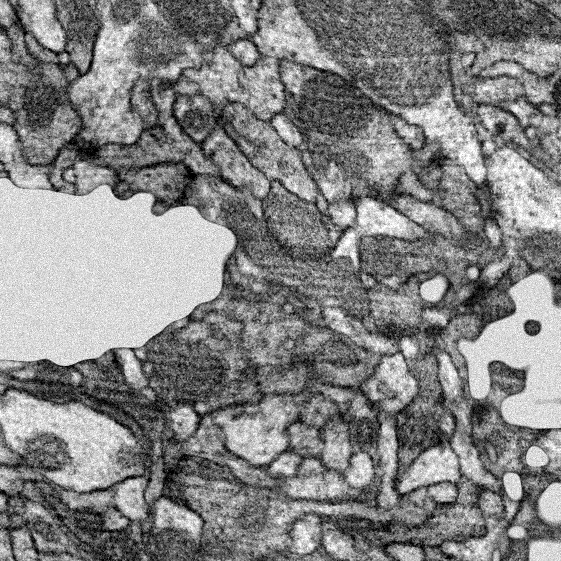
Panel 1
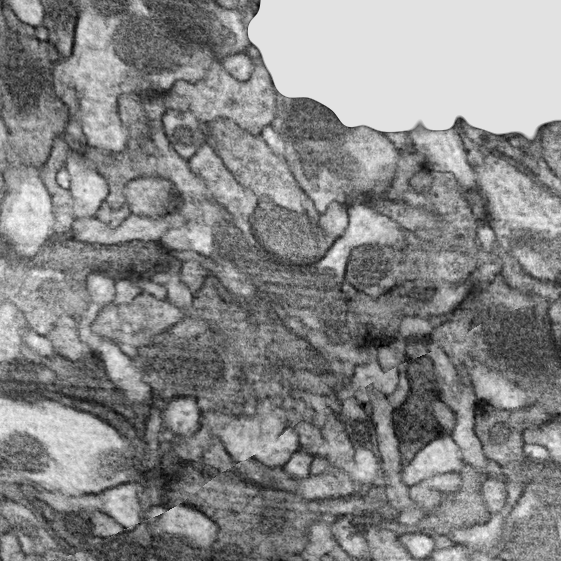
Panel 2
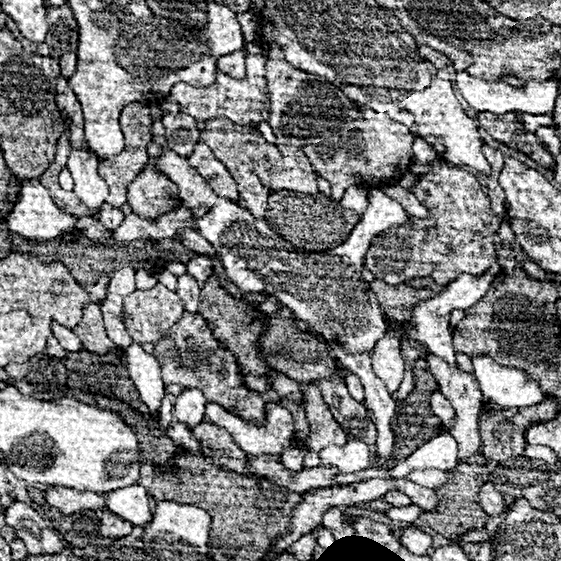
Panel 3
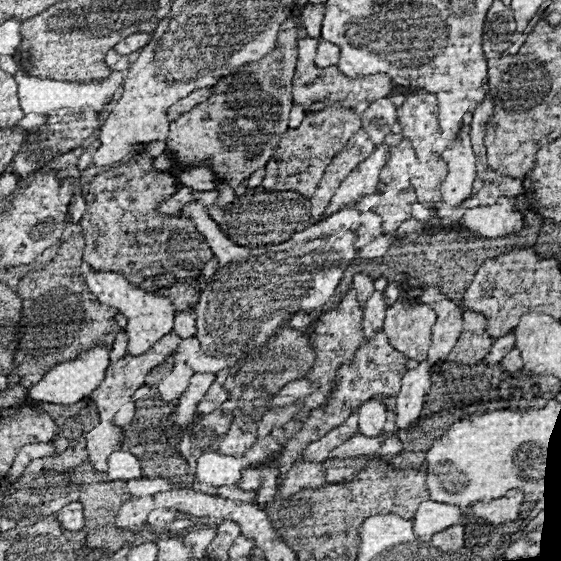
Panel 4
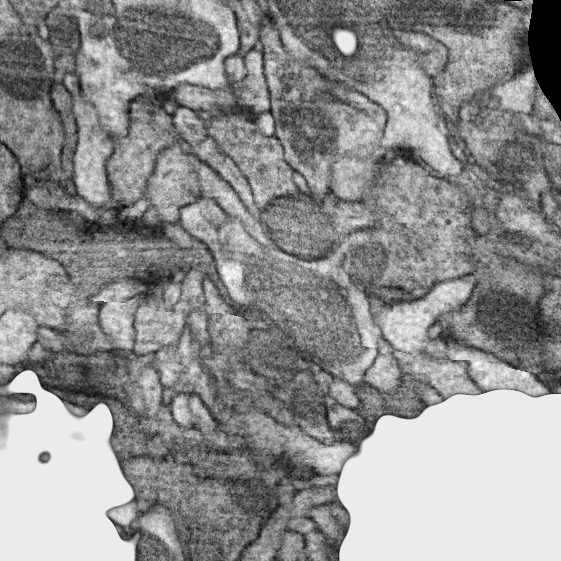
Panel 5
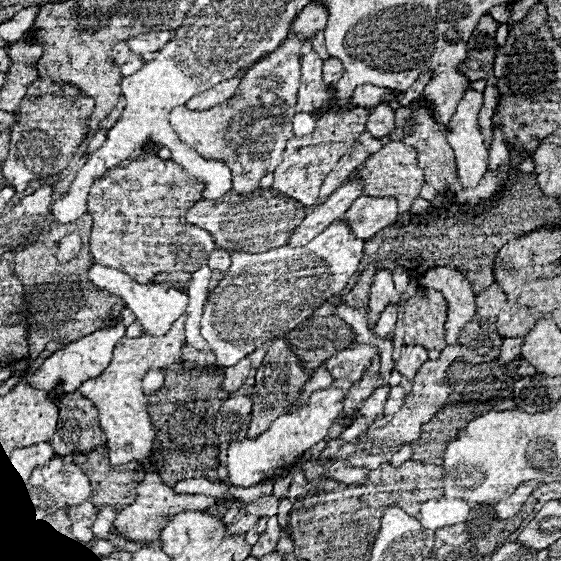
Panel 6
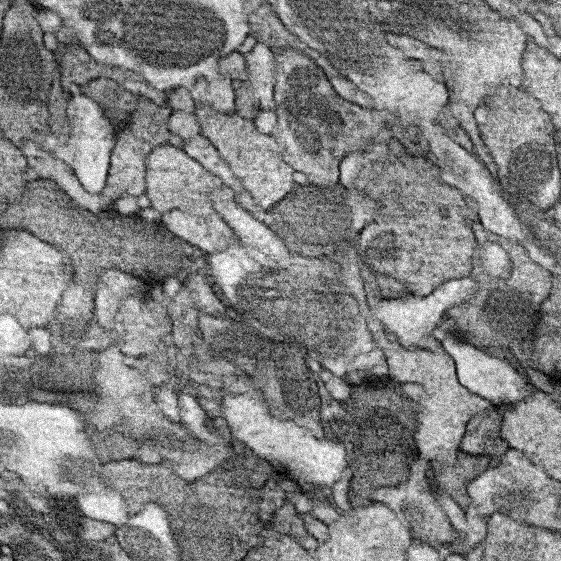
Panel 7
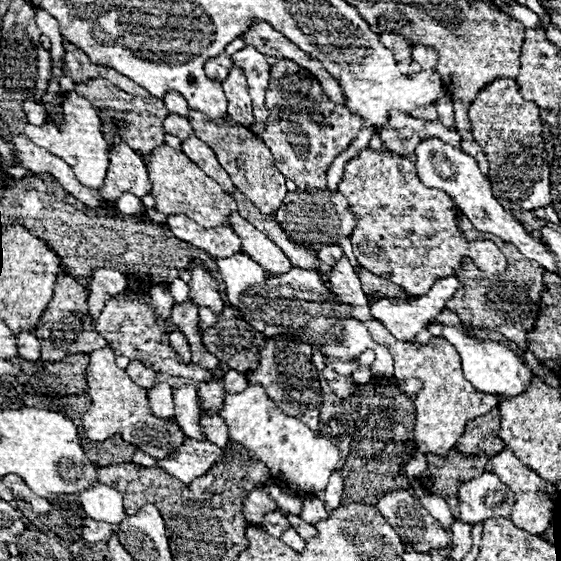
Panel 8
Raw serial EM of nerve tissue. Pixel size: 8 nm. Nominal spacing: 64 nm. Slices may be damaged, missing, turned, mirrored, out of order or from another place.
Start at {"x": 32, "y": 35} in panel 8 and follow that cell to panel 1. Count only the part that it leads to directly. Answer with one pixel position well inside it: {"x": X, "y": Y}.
{"x": 46, "y": 121}

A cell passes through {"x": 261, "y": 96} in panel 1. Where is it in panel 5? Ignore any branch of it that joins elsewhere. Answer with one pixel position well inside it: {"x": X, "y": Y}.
{"x": 252, "y": 96}

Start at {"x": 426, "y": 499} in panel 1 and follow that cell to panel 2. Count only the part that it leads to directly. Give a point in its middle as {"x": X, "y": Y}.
{"x": 425, "y": 495}

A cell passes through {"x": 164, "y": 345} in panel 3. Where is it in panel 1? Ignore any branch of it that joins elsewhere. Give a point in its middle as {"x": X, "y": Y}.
{"x": 200, "y": 363}

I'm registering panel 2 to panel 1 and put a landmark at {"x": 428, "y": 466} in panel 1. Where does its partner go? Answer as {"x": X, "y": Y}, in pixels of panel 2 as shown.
{"x": 432, "y": 458}

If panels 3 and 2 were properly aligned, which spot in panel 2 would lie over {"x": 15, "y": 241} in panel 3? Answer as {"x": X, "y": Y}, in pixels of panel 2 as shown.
{"x": 9, "y": 240}

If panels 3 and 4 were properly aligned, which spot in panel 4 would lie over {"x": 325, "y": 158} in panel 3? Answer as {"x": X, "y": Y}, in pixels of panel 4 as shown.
{"x": 251, "y": 157}

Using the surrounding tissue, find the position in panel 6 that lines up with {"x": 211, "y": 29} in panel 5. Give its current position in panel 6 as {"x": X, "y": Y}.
{"x": 351, "y": 31}

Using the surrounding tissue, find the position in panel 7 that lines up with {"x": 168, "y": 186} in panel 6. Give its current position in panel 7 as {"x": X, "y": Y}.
{"x": 401, "y": 184}

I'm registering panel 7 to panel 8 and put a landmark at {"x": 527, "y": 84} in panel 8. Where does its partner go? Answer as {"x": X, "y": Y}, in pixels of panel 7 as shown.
{"x": 529, "y": 90}

